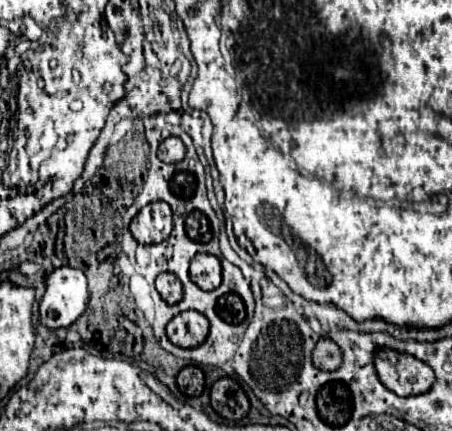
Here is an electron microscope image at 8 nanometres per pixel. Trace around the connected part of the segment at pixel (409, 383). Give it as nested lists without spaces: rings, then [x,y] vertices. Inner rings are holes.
[[[379,348],[375,350],[373,358],[379,380],[399,396],[427,392],[435,382],[435,374],[431,366],[427,366],[425,362],[417,360],[411,354]]]

